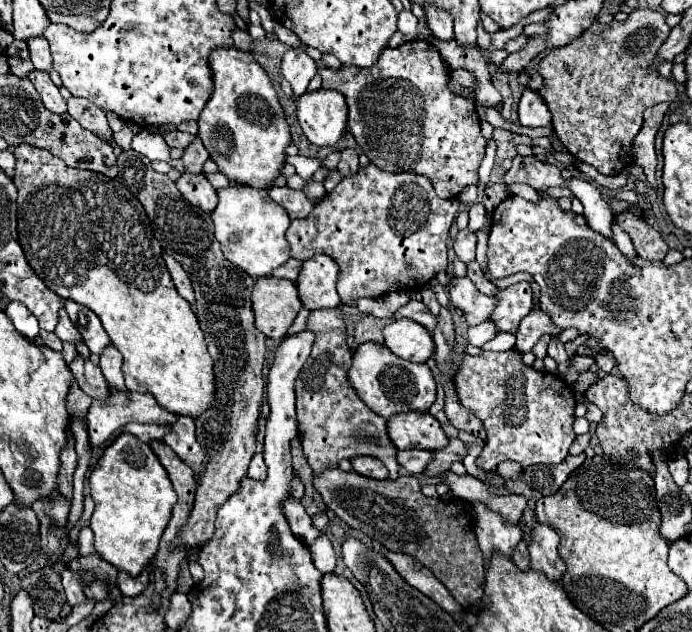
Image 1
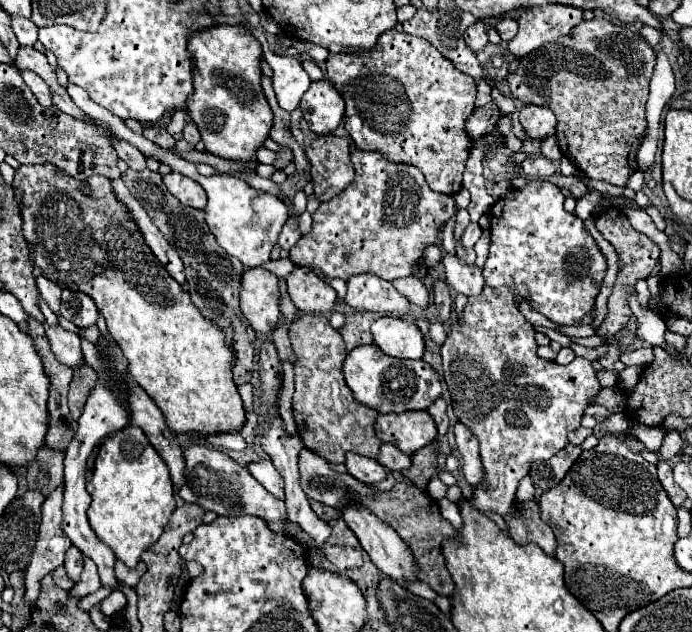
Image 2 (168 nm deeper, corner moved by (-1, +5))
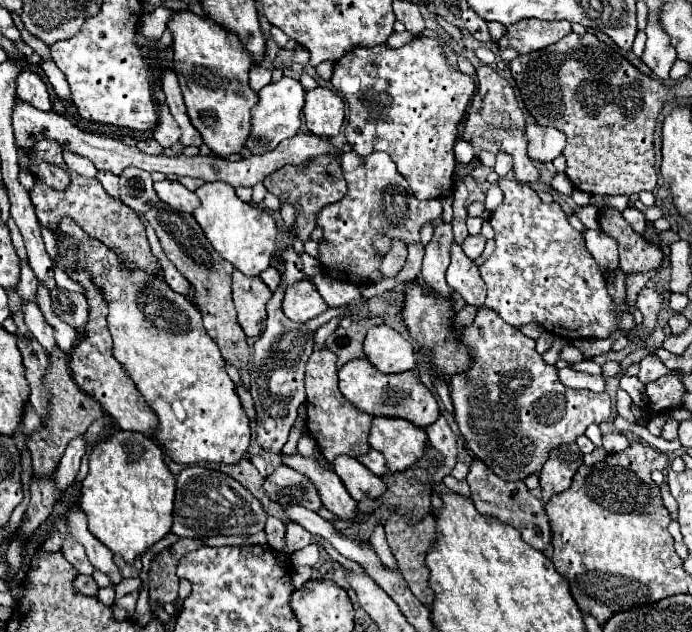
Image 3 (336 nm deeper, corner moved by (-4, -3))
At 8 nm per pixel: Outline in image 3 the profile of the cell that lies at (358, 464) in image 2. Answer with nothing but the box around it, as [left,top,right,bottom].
[332,456,386,502]

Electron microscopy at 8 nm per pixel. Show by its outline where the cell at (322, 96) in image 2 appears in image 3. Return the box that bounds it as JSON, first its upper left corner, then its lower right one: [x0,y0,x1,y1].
[304,86,344,138]

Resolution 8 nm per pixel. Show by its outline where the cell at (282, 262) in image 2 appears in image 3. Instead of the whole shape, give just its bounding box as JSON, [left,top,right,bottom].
[260,266,280,292]

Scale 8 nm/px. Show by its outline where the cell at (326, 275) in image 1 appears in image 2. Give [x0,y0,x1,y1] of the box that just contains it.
[287,266,337,314]

